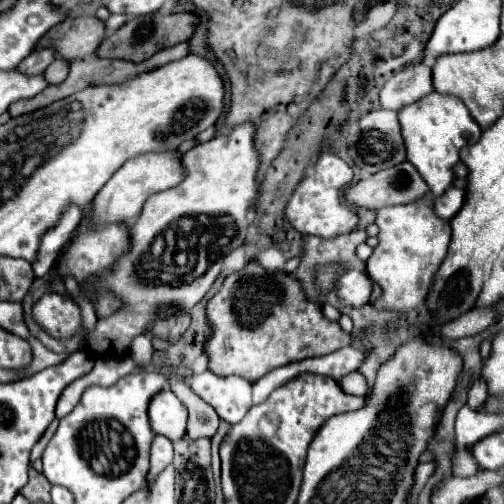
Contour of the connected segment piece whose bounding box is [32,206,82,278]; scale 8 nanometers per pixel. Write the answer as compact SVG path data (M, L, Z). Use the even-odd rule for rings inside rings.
M68 206L68 210L64 210L64 214L60 216L60 222L52 230L48 230L44 238L40 238L40 254L32 262L36 278L42 278L44 274L48 274L50 268L54 268L60 250L78 228L80 218L82 218L82 210L78 206Z

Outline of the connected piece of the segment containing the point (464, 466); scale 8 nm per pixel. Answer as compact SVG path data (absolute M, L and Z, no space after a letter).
M454 448L454 456L452 456L452 472L454 476L472 476L476 472L480 472L480 468L476 466L472 454L468 450L460 450Z

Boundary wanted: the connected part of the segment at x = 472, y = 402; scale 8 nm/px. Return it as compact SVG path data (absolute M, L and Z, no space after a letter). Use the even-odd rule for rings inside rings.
M484 380L474 382L474 386L468 392L468 406L470 406L470 410L478 412L484 406L486 398L488 398L488 392L486 392L486 386L484 386Z

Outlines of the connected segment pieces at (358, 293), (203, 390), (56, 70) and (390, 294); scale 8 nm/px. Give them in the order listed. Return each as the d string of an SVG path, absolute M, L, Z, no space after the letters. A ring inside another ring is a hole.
M346 270L338 278L336 288L338 288L336 296L338 296L340 304L350 306L350 308L360 308L360 306L368 304L370 294L372 294L372 282L360 270Z
M206 370L198 376L192 374L188 378L188 386L204 402L208 402L228 424L240 422L244 414L252 408L252 384L248 384L244 378L222 378Z
M56 58L56 60L48 66L48 70L44 72L44 76L46 76L46 80L48 80L50 84L58 84L58 82L62 82L62 80L68 76L68 70L70 70L70 60Z
M424 196L416 202L410 202L408 206L380 208L376 212L376 224L379 228L378 245L372 256L366 260L366 274L382 291L382 298L374 305L376 308L404 312L424 306L428 290L432 286L432 278L448 250L450 222L436 216L432 196Z

